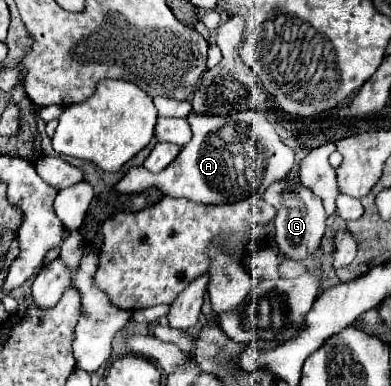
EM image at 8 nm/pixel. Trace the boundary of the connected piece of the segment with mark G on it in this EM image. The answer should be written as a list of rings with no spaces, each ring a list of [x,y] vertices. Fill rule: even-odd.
[[[282,178],[282,180],[276,180],[274,184],[270,184],[270,188],[266,188],[262,198],[278,210],[276,220],[274,220],[276,242],[286,256],[290,256],[292,260],[302,260],[318,250],[320,240],[326,232],[326,212],[322,208],[322,202],[318,200],[318,196],[314,196],[300,182]]]

